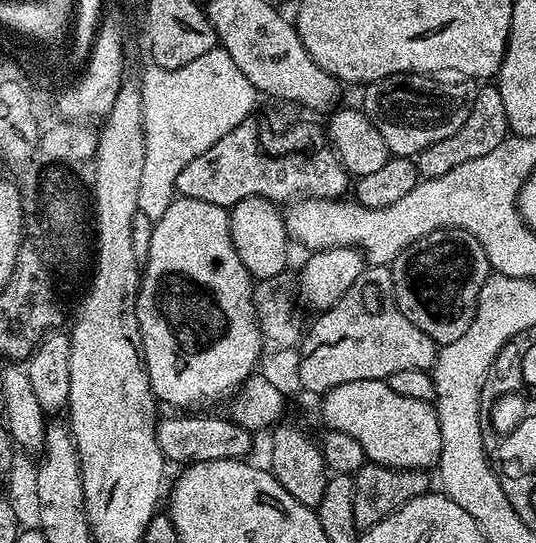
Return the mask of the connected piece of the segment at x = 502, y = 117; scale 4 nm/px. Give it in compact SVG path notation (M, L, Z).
M496 84L482 85L485 86L481 90L478 88L473 94L471 115L467 115L463 127L459 127L455 135L447 135L447 139L439 139L439 143L417 154L417 171L422 178L447 175L447 171L455 171L455 167L461 166L462 163L471 163L471 159L480 159L482 155L495 151L495 147L499 147L499 143L503 143L506 137L510 136L507 110L503 108L503 95L498 91Z

